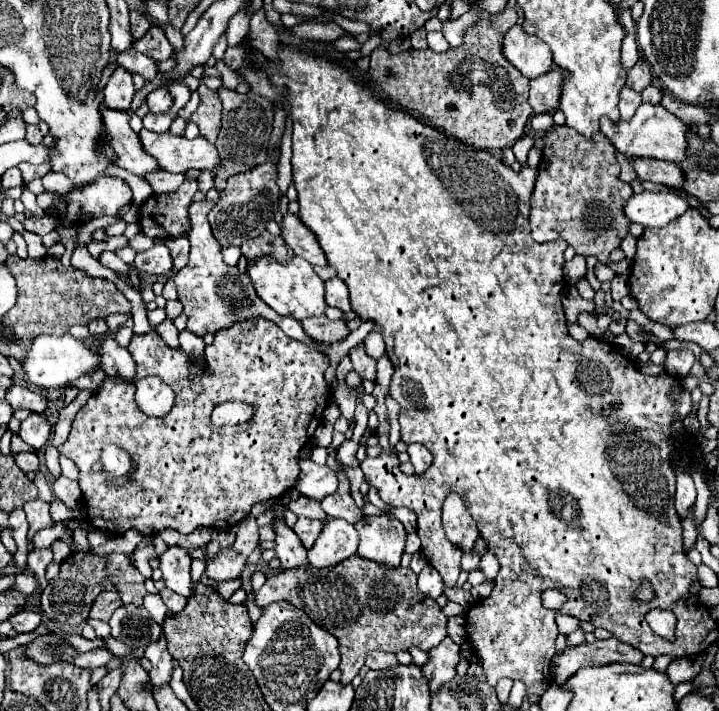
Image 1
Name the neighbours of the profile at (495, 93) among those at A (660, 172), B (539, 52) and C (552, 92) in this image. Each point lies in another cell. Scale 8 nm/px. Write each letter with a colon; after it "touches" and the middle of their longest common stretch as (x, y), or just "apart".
A: apart
B: touches (505, 56)
C: touches (528, 96)

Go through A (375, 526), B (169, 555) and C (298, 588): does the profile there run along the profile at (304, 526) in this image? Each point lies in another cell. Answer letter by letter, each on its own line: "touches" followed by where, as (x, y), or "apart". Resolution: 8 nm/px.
A: apart
B: apart
C: apart

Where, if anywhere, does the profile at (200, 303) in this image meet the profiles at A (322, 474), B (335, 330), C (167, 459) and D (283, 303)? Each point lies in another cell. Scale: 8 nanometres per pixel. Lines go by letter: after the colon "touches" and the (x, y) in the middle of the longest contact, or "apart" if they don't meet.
A: apart
B: touches (309, 336)
C: touches (276, 327)
D: touches (268, 304)

